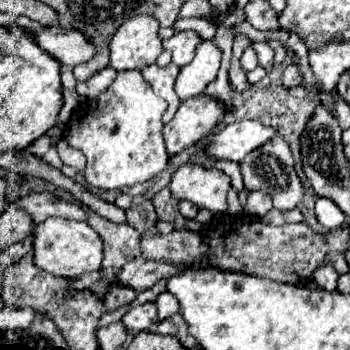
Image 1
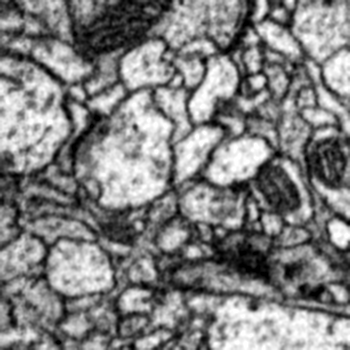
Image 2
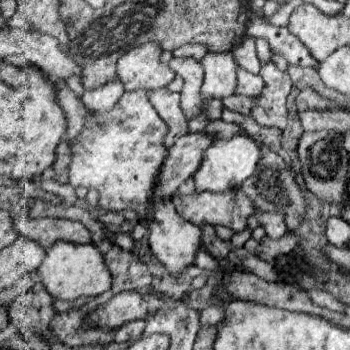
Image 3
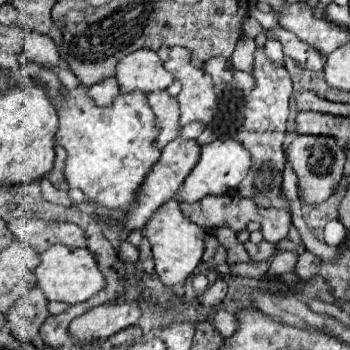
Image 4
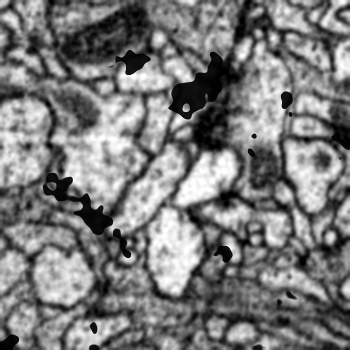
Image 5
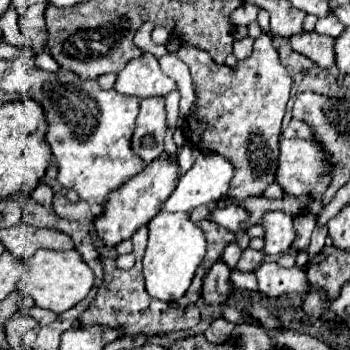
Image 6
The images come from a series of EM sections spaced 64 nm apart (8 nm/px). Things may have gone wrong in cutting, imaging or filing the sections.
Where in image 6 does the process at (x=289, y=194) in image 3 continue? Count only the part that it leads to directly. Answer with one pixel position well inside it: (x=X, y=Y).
(x=238, y=111)

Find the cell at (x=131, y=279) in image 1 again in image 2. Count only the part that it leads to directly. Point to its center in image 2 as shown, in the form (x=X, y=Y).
(x=135, y=301)

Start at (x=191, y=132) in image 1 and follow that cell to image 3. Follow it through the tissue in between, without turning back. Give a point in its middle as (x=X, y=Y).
(x=181, y=162)

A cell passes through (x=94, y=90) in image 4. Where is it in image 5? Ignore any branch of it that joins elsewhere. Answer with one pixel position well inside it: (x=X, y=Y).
(x=105, y=86)

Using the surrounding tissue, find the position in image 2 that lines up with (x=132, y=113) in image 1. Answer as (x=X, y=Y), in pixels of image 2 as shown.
(x=145, y=132)

